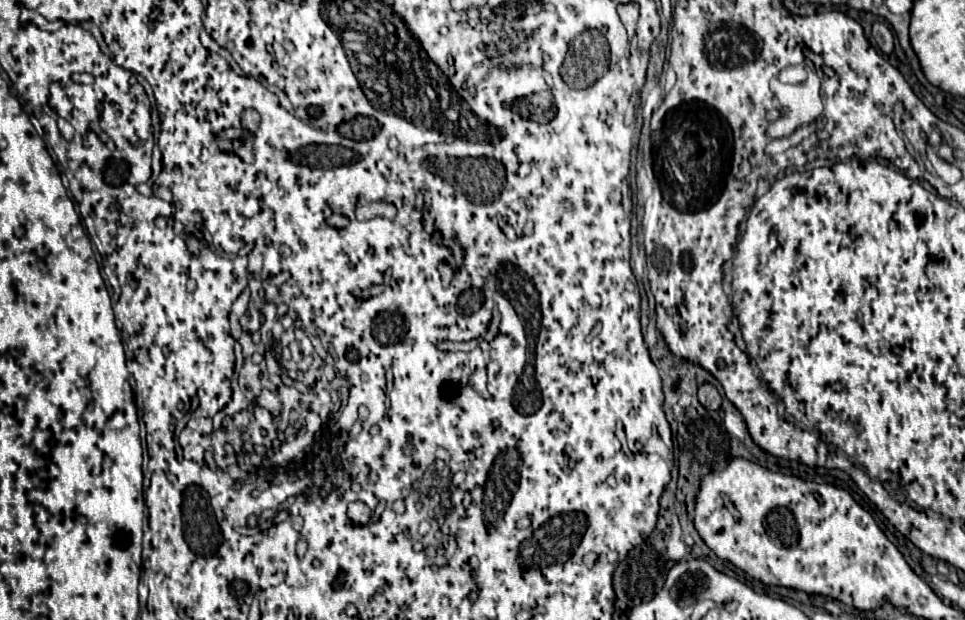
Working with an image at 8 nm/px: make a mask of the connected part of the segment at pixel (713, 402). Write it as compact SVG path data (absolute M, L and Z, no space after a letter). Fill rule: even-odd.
M702 384L698 388L698 400L706 410L718 410L722 404L722 398L712 384Z

